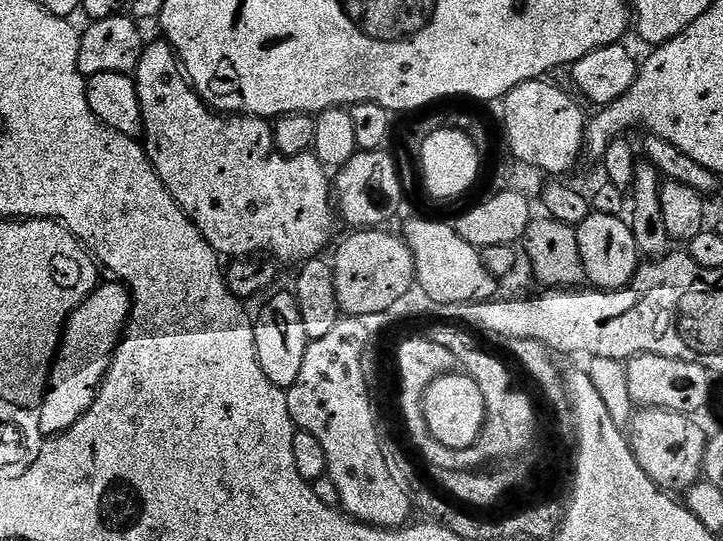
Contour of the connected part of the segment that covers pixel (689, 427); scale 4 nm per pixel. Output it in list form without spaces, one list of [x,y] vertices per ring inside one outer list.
[[[653,408],[637,411],[631,421],[630,443],[638,466],[669,494],[687,493],[688,489],[702,480],[706,432],[692,420],[695,419],[683,412]]]

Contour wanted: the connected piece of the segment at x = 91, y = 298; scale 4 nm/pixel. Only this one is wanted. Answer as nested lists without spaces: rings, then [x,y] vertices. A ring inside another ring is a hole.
[[[119,282],[101,283],[74,310],[74,314],[64,326],[64,336],[60,339],[60,350],[52,365],[50,387],[44,395],[44,402],[38,409],[38,427],[47,432],[70,430],[80,421],[96,401],[100,387],[104,385],[116,348],[124,339],[124,329],[128,326],[128,315],[132,313],[132,293]]]

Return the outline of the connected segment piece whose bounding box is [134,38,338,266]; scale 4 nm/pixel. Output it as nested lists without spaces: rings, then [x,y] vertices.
[[[157,38],[156,41],[149,43],[145,47],[142,58],[138,62],[134,73],[136,89],[138,90],[138,98],[140,99],[140,109],[144,115],[144,134],[142,143],[144,151],[152,159],[152,165],[156,168],[158,178],[166,186],[166,190],[174,198],[174,202],[178,202],[180,209],[187,214],[194,222],[194,226],[202,234],[202,238],[206,238],[206,242],[210,242],[210,246],[215,252],[220,253],[224,258],[252,258],[255,252],[260,252],[263,248],[269,248],[277,261],[285,260],[288,264],[299,266],[305,260],[314,260],[321,255],[320,252],[328,243],[331,245],[332,227],[338,224],[338,216],[334,211],[334,184],[330,179],[329,169],[324,167],[323,162],[315,156],[315,154],[305,154],[302,156],[283,156],[276,149],[274,142],[274,134],[272,133],[272,124],[267,119],[259,116],[241,116],[239,114],[221,114],[208,107],[204,103],[196,89],[192,87],[187,75],[182,71],[182,65],[177,57],[176,52],[172,49],[172,45],[163,38]]]

